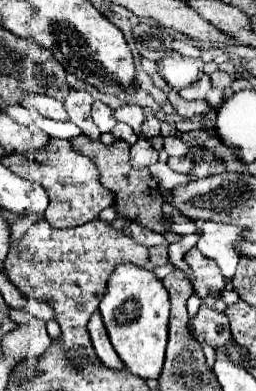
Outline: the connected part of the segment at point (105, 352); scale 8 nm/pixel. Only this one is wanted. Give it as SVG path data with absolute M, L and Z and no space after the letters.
M95 311L91 321L89 321L89 335L91 335L91 343L95 347L95 353L97 353L99 361L105 367L109 367L109 369L125 369L123 361L119 361L119 355L115 353L109 337L107 337L107 331L103 329L103 321L99 317L99 311Z

